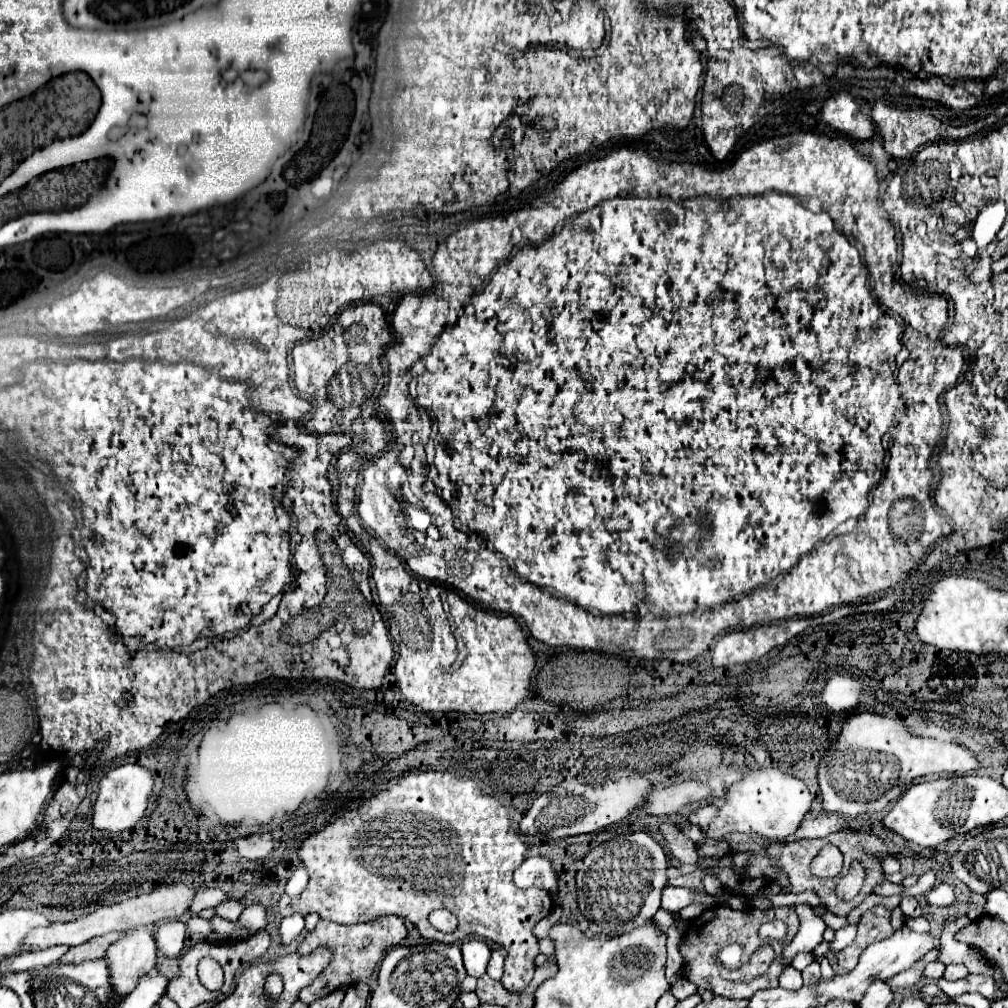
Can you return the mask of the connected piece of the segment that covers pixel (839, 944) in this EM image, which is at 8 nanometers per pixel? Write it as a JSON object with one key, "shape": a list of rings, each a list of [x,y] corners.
{"shape":[[[847,927],[835,931],[835,939],[831,941],[831,951],[833,953],[839,953],[841,949],[845,949],[847,945],[851,945],[855,939],[855,933],[847,933]]]}

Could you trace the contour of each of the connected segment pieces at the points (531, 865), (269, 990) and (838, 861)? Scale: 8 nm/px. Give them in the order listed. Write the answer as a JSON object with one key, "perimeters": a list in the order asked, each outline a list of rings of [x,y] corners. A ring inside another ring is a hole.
{"perimeters":[[[[541,855],[527,857],[515,869],[515,885],[517,887],[543,887],[551,895],[555,895],[557,883],[559,883],[559,875],[553,869],[551,859],[547,859],[547,857],[541,857]]],[[[269,973],[265,979],[265,997],[273,1005],[279,999],[279,993],[283,991],[283,979],[279,973]]],[[[827,845],[819,851],[819,855],[811,863],[811,871],[817,877],[835,877],[843,869],[843,855],[837,847]]]]}

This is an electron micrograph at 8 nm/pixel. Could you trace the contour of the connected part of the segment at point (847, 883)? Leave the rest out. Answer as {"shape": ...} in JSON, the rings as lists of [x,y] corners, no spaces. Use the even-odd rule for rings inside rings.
{"shape":[[[855,859],[855,861],[851,863],[849,875],[845,875],[843,879],[839,879],[839,883],[837,883],[837,889],[835,889],[837,897],[839,897],[841,901],[851,901],[851,899],[861,891],[863,881],[865,881],[865,869],[863,869],[863,865]]]}

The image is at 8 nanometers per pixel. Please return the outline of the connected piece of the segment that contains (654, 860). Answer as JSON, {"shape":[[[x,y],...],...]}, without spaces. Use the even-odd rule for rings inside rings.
{"shape":[[[647,831],[615,835],[613,839],[593,847],[583,859],[585,871],[577,873],[579,913],[585,919],[589,919],[589,929],[595,935],[615,937],[623,935],[623,923],[631,923],[633,919],[637,919],[637,927],[641,927],[647,921],[651,921],[659,905],[671,913],[677,913],[679,909],[692,903],[700,903],[705,909],[717,905],[715,895],[667,885],[667,863],[669,859],[665,849]],[[661,891],[663,891],[663,901],[661,901]]]}

